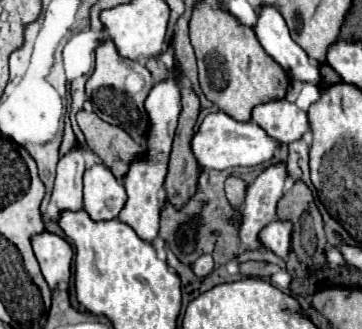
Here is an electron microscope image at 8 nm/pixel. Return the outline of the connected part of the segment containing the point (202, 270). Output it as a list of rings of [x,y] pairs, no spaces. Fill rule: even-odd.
[[[201,256],[201,258],[197,258],[195,262],[193,262],[193,272],[199,276],[199,278],[205,278],[211,270],[213,270],[213,258],[211,256]]]

